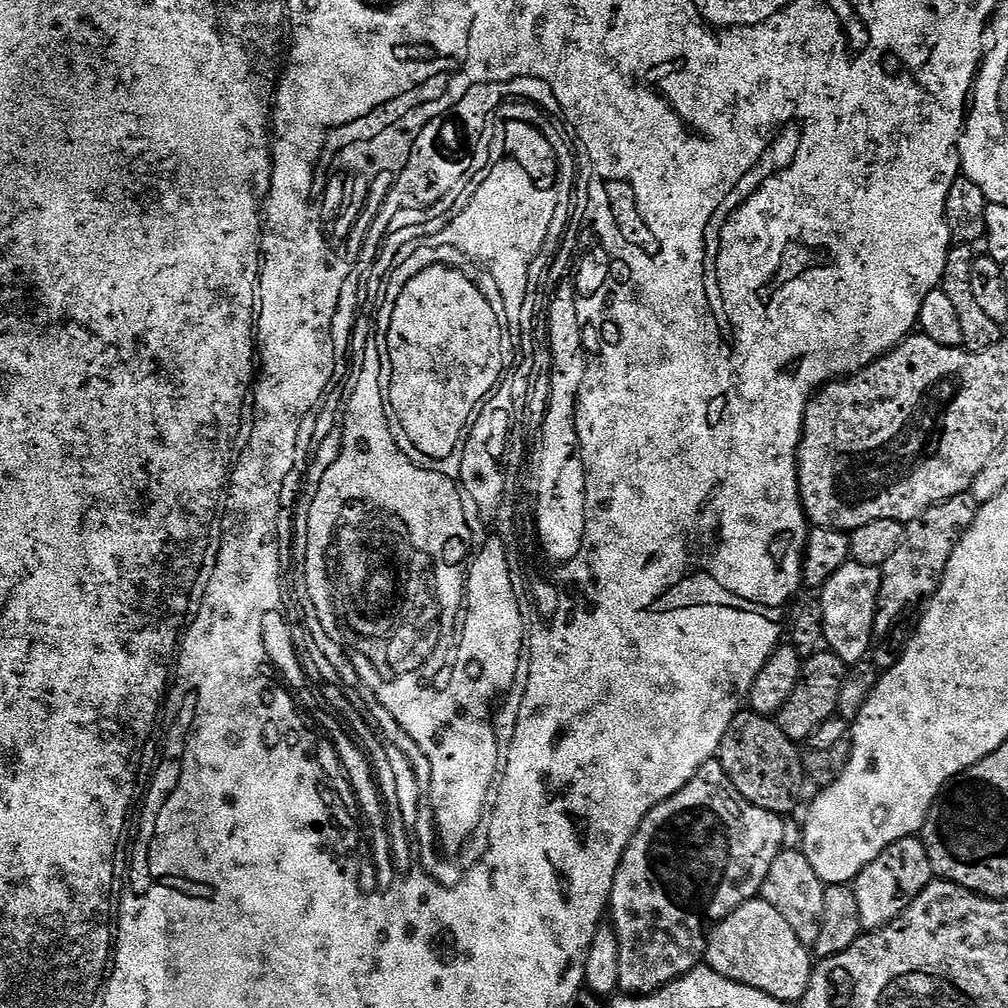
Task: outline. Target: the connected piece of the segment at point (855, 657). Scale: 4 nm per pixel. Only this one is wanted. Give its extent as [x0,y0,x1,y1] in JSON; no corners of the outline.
[818,559,881,666]

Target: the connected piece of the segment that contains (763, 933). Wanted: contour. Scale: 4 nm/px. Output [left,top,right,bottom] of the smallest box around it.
[703,898,814,1006]

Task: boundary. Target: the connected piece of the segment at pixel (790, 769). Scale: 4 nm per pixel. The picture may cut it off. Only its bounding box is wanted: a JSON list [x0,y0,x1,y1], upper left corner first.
[718,710,806,814]

